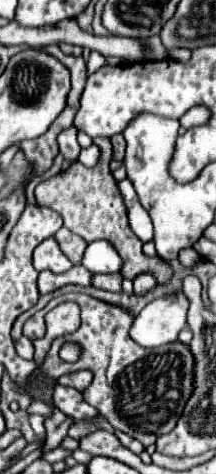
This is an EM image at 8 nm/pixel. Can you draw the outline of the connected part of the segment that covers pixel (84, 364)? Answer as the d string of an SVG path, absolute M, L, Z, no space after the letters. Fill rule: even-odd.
M67 293L51 299L45 309L35 313L25 323L23 333L29 339L45 337L45 315L63 301L75 301L81 307L81 321L83 321L81 327L73 335L53 339L43 363L37 365L34 373L25 383L17 385L17 389L23 393L29 393L29 387L36 385L37 378L41 375L55 381L65 373L91 369L93 383L83 391L83 399L91 407L95 407L101 415L105 415L105 419L109 419L109 423L113 423L117 431L131 435L133 439L141 441L145 447L155 443L157 437L169 433L175 427L185 407L185 401L193 391L191 387L193 355L189 355L189 347L181 345L179 341L157 349L137 347L137 343L133 343L133 339L129 337L129 327L133 323L133 317L121 307L113 307L85 293ZM69 339L75 339L81 347L81 355L75 363L65 363L59 359L59 349Z

